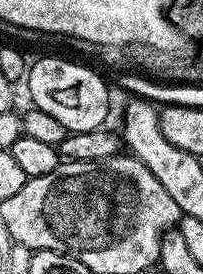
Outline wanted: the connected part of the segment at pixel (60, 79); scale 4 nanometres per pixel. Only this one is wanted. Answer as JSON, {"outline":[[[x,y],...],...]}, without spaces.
{"outline":[[[42,57],[27,68],[26,86],[37,110],[51,114],[67,132],[91,132],[103,126],[110,113],[110,91],[92,69],[62,57]]]}

